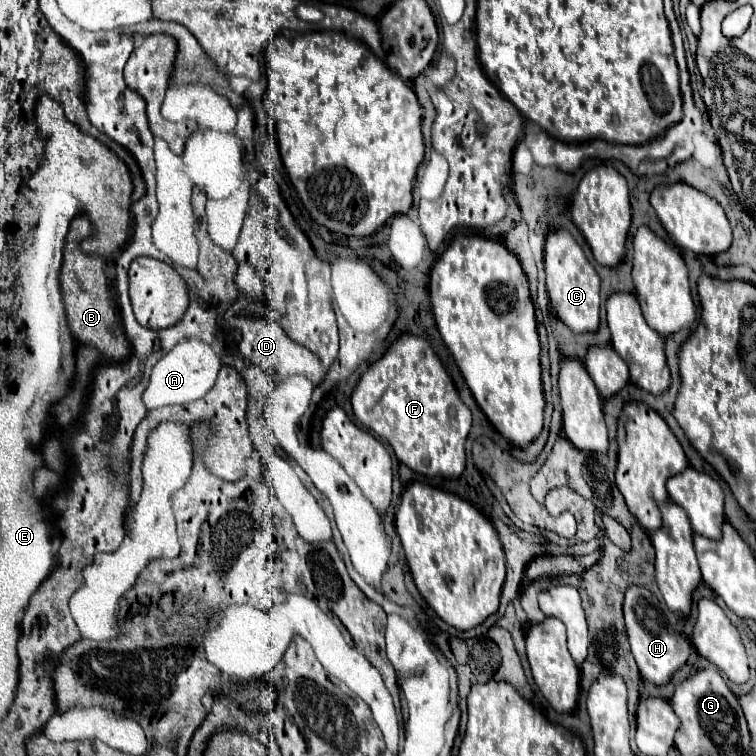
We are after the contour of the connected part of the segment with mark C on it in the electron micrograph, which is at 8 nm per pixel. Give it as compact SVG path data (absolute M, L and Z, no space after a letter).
M560 229L548 235L546 249L544 249L544 263L546 263L546 287L550 307L554 309L556 317L570 327L574 333L588 333L598 331L600 323L600 279L594 267L588 263L582 247L574 241L574 237Z

